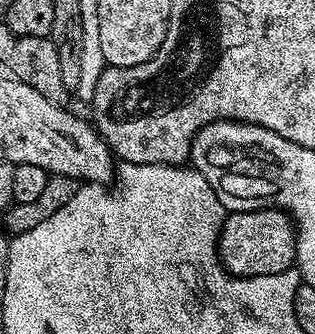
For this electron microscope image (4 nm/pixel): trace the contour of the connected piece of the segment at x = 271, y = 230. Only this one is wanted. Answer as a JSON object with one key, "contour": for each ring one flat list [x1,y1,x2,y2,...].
{"contour":[[255,209,254,211,242,211,241,213,228,213,224,218,224,226,220,228,220,261,229,273,236,277,257,277,258,275,278,275,287,273,296,263,296,227,291,217,282,209]]}

